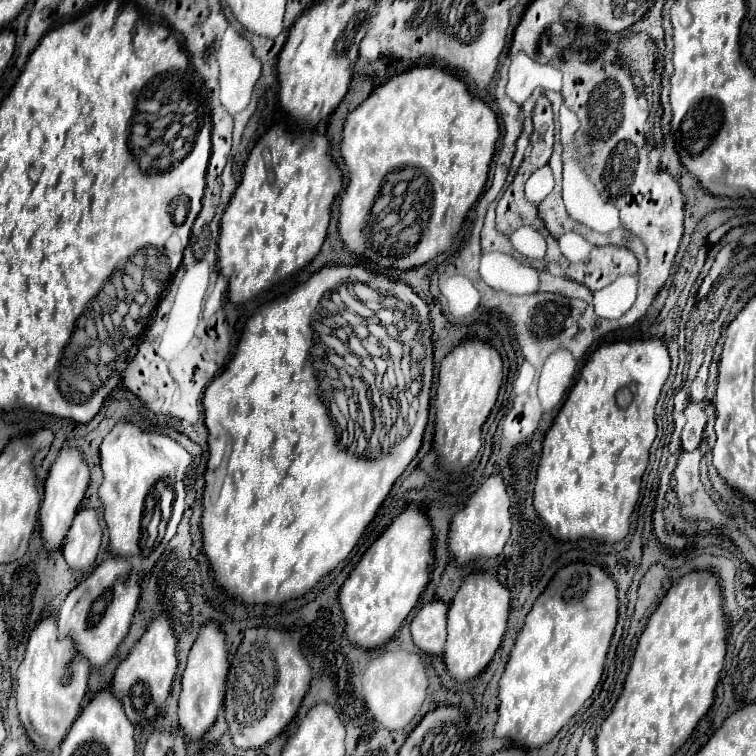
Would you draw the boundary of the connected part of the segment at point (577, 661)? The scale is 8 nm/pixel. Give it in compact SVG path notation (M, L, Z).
M568 564L556 572L548 588L540 594L536 604L526 616L526 622L516 638L510 652L506 670L498 682L498 722L494 734L498 738L510 738L514 744L524 748L540 748L548 744L560 728L582 708L582 704L592 696L596 684L604 672L606 652L616 628L618 618L618 598L616 582L600 566Z

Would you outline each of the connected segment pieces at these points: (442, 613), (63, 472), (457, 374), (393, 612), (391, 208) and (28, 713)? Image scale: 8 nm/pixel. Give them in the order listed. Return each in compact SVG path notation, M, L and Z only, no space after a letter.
M432 600L418 610L410 630L412 642L426 654L442 654L446 642L446 612L448 604Z
M62 450L46 478L44 498L42 498L42 506L40 506L40 532L42 532L42 540L44 540L44 546L48 552L62 548L66 532L68 532L68 528L78 512L78 506L84 498L84 492L88 488L88 480L90 480L90 470L88 470L86 462L82 460L80 452Z
M482 340L462 342L442 360L436 388L434 428L434 450L440 466L450 468L452 472L462 472L474 462L482 446L482 424L494 408L502 376L502 358L498 350Z
M416 508L404 510L390 528L366 550L338 592L346 620L346 638L360 648L378 648L392 640L424 592L434 570L432 526Z
M416 66L408 72L402 72L398 76L392 76L386 84L378 86L356 110L352 110L344 122L342 128L342 142L340 142L340 154L342 160L348 168L348 186L340 198L340 220L338 220L338 232L340 238L344 242L344 246L354 252L356 256L362 258L370 258L374 260L378 266L384 268L398 268L398 270L410 270L410 268L418 268L426 262L430 262L432 258L436 258L440 252L446 252L452 248L454 238L458 236L464 218L468 214L468 210L472 208L472 204L480 198L486 180L488 180L488 170L490 170L490 162L494 156L494 148L496 148L496 140L498 140L498 122L496 122L496 114L478 98L474 98L466 84L462 80L458 80L456 76L434 68L434 66Z
M42 618L42 622L30 634L16 680L16 702L20 722L38 750L52 752L66 738L70 726L82 710L82 702L88 690L88 676L90 666L84 658L78 656L72 640L58 640L56 618Z

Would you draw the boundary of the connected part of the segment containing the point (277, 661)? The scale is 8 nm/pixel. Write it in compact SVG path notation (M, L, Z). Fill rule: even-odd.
M250 628L238 646L228 674L226 720L234 746L260 748L276 738L296 716L308 692L312 668L300 650L300 634L280 628Z

